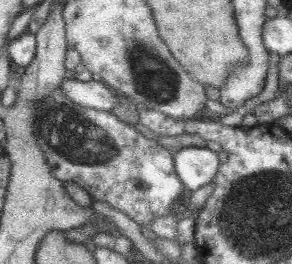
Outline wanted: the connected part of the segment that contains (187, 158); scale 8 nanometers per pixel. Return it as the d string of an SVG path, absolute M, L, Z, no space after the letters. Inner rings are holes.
M199 146L176 148L174 151L177 175L187 189L195 191L214 181L222 164L218 152Z

